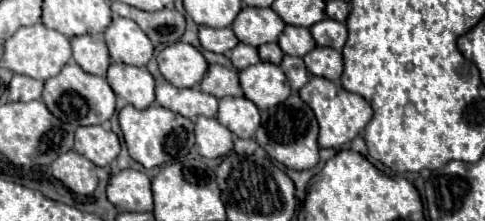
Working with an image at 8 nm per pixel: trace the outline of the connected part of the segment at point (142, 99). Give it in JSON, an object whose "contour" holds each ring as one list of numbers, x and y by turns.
{"contour":[[110,64,108,84,116,96,124,98,138,110,148,108,154,102,154,78,146,68]]}

